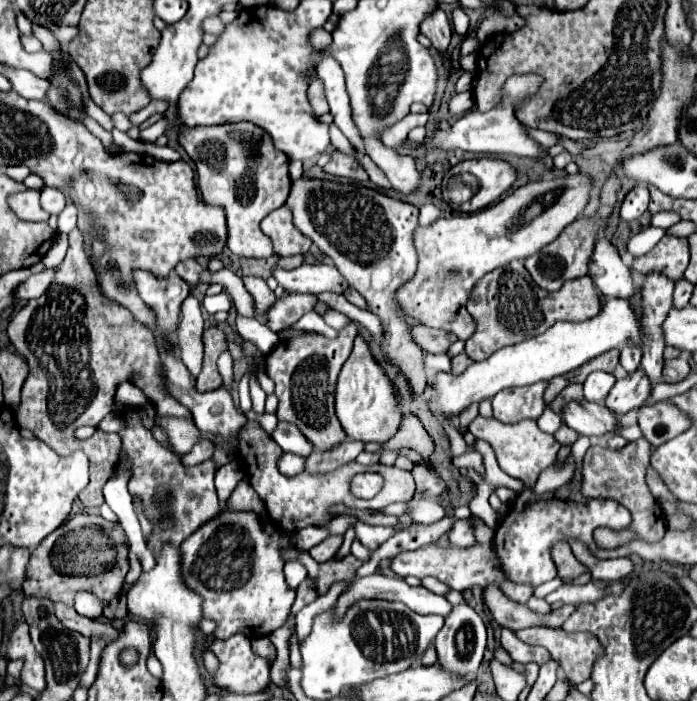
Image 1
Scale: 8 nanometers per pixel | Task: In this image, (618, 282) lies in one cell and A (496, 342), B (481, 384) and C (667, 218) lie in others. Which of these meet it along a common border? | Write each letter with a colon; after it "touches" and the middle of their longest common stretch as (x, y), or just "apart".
A: touches (594, 284)
B: touches (617, 297)
C: apart

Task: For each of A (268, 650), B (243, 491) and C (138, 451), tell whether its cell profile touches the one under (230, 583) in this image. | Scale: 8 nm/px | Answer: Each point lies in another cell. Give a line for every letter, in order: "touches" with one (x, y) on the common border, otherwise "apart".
A: touches (259, 637)
B: touches (242, 510)
C: touches (200, 525)

